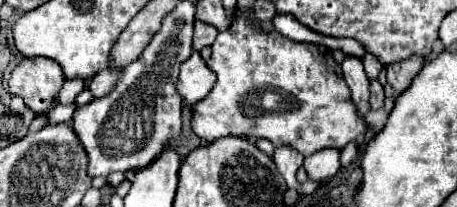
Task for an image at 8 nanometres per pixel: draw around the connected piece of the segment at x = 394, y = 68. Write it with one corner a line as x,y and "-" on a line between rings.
411,56
407,60
389,64
387,66
387,82
393,86
395,92
403,92
411,84
411,80
417,76
423,62
425,60
419,58
419,56

